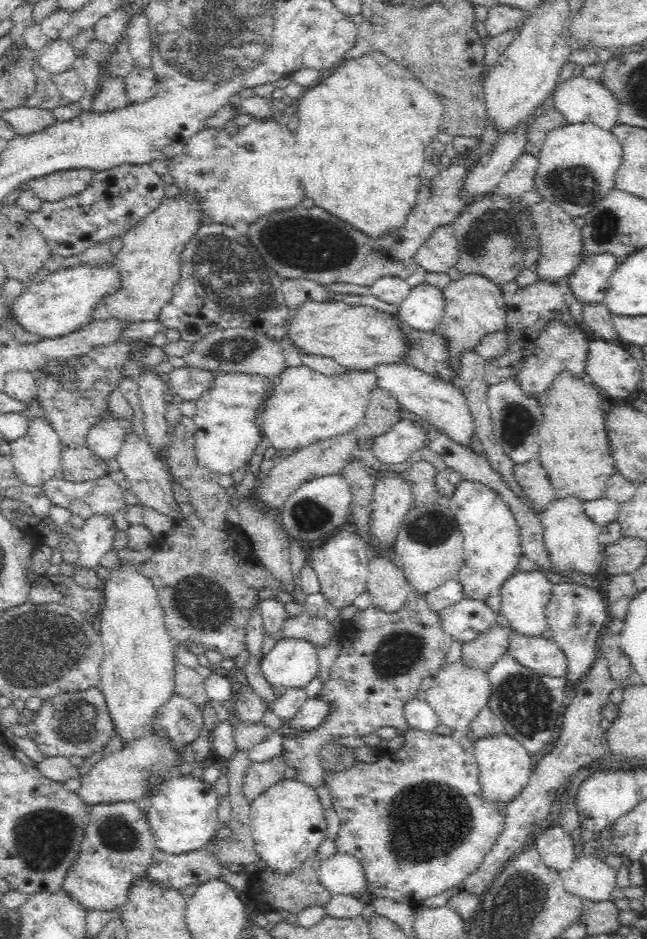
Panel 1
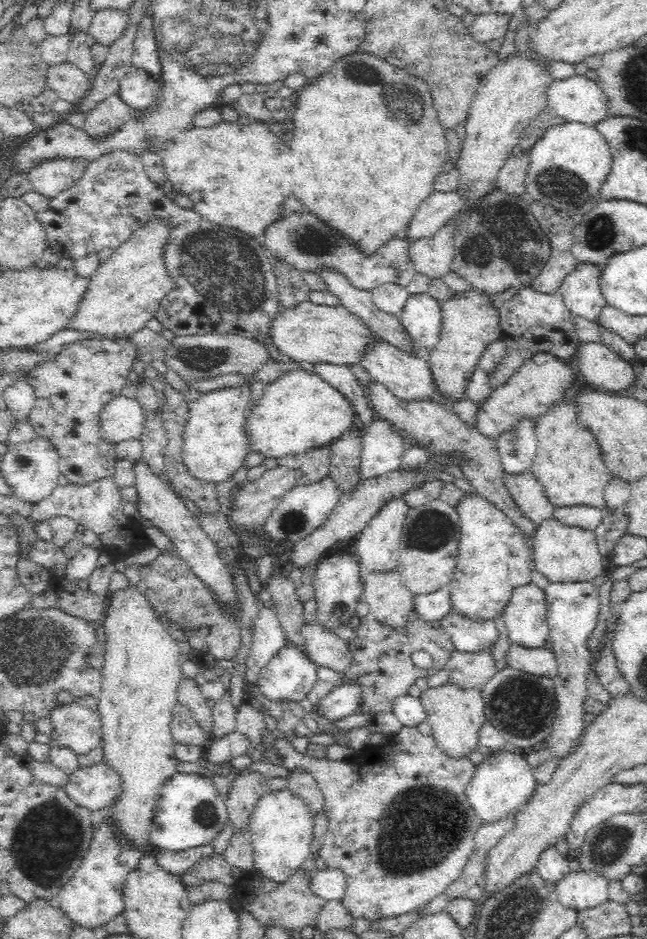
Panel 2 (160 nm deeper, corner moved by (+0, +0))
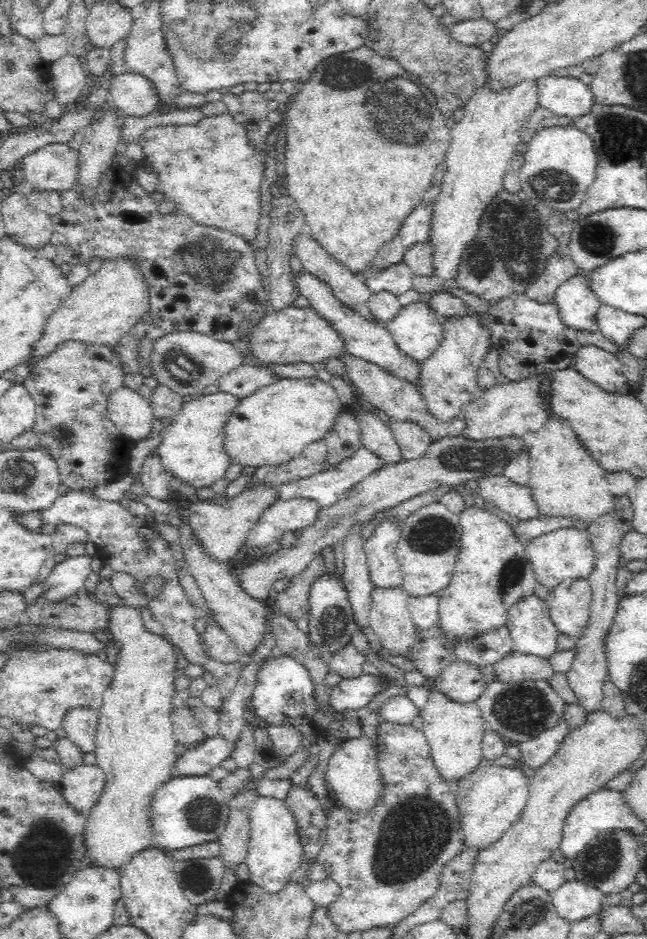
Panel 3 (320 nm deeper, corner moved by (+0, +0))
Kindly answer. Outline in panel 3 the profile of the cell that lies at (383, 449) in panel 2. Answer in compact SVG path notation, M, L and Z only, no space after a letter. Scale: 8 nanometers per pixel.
M362 445L348 460L334 466L329 470L322 471L310 478L300 480L298 482L290 482L278 487L280 491L280 499L287 499L293 496L304 496L314 499L320 508L324 508L334 504L342 495L359 482L362 482L368 474L386 466L386 459L382 455L368 449L366 445Z

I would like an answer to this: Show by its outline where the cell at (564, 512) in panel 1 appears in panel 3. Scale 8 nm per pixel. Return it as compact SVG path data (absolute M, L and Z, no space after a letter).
M581 527L548 531L536 538L531 538L525 544L526 555L534 568L537 583L549 590L567 579L588 579L596 563L596 554L590 537L586 529Z

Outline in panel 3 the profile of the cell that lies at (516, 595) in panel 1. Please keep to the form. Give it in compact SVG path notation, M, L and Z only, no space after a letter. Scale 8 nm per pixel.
M536 594L526 596L510 607L506 628L514 651L547 659L557 652L558 631L547 604Z

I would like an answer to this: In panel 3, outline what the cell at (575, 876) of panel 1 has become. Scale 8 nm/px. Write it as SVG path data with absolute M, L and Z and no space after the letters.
M580 879L564 881L550 893L558 915L570 922L584 920L598 912L602 908L602 899L605 898L598 887Z

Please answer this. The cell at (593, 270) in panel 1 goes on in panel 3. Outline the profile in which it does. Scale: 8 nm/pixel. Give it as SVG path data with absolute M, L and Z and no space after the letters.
M580 272L566 279L555 292L560 318L578 332L599 330L596 314L602 304L590 285L590 273Z

